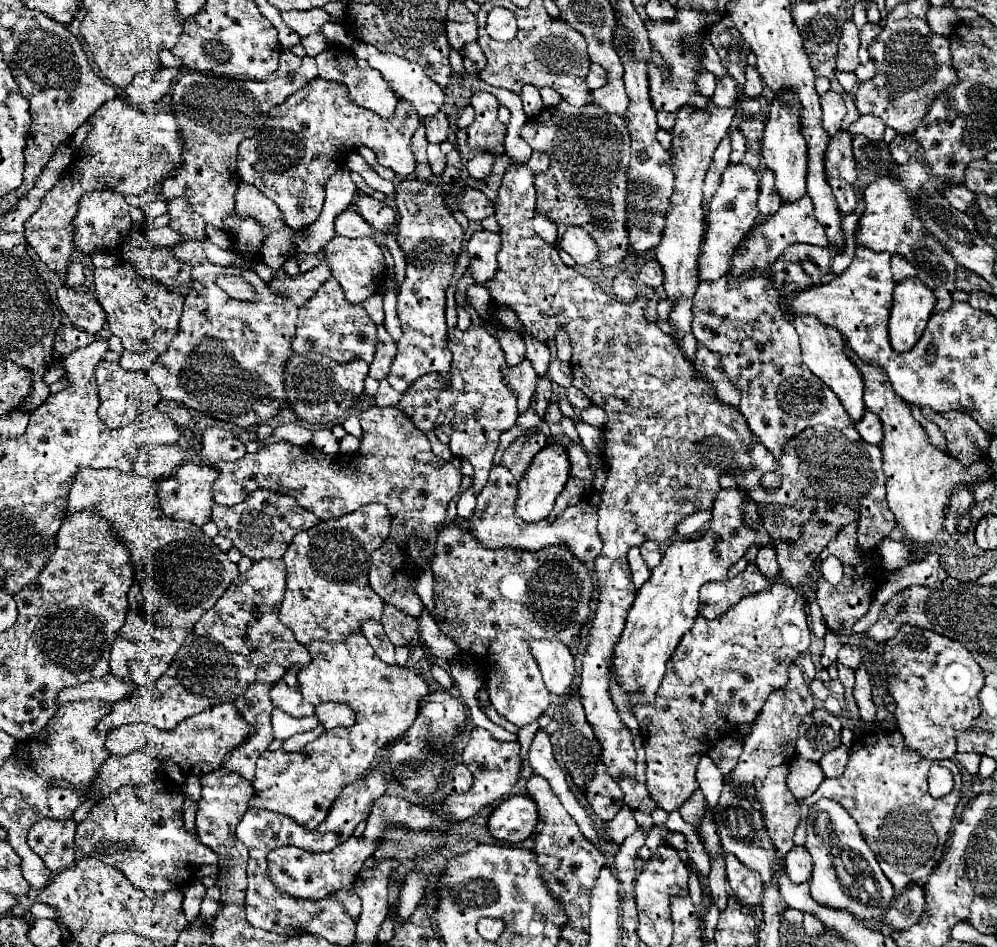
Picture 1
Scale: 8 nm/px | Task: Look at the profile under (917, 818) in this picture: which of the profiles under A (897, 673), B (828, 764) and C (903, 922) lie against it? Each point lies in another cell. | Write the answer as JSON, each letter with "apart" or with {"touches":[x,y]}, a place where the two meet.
{"A":{"touches":[912,749]},"B":{"touches":[844,767]},"C":{"touches":[909,886]}}

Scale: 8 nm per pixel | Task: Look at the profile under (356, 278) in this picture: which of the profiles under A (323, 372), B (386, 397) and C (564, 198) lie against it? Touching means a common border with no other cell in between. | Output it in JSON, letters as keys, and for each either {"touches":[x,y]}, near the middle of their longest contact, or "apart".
{"A":"apart","B":"apart","C":"apart"}

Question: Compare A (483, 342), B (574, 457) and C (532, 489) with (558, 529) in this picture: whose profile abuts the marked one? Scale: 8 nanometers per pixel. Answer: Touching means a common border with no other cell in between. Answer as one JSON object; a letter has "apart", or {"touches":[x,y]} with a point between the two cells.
{"A":{"touches":[487,480]},"B":{"touches":[565,509]},"C":{"touches":[517,515]}}

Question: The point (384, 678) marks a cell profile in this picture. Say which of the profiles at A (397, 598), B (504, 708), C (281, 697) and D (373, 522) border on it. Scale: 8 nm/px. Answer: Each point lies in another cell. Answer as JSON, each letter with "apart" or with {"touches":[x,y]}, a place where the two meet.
{"A":"apart","B":"apart","C":{"touches":[301,693]},"D":{"touches":[333,643]}}

